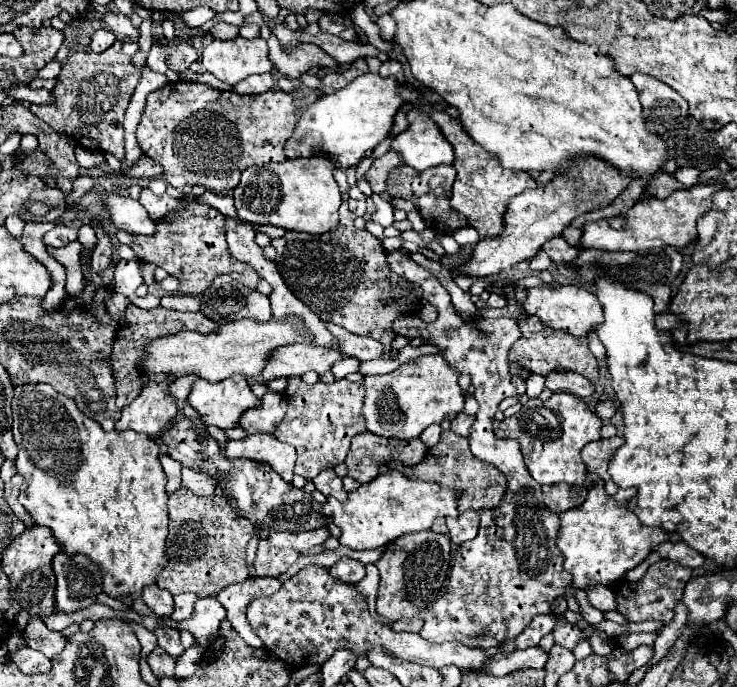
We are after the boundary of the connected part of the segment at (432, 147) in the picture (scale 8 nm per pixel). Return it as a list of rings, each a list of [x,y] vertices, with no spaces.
[[[411,109],[407,113],[407,121],[407,131],[399,133],[391,141],[393,151],[401,155],[405,165],[417,171],[425,171],[429,167],[453,163],[453,147],[441,135],[437,123],[427,113],[415,113],[415,109]]]

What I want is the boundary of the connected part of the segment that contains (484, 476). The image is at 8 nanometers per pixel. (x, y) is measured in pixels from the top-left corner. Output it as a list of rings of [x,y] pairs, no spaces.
[[[443,431],[441,433],[441,441],[431,447],[425,455],[425,459],[413,467],[405,467],[397,461],[389,463],[391,469],[401,471],[407,479],[415,479],[415,481],[431,481],[431,483],[441,483],[443,487],[453,487],[457,491],[457,505],[459,511],[467,511],[467,509],[493,509],[501,503],[505,489],[507,489],[507,479],[501,471],[497,471],[493,465],[479,461],[467,445],[465,437],[455,435],[453,431]]]

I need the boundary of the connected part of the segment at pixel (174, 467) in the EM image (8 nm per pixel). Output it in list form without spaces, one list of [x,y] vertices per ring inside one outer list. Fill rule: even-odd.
[[[161,455],[161,465],[169,479],[165,491],[167,491],[167,495],[173,495],[181,487],[181,463],[177,463],[171,455]]]

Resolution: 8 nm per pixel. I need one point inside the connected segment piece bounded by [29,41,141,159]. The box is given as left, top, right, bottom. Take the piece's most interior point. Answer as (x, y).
(93, 90)

